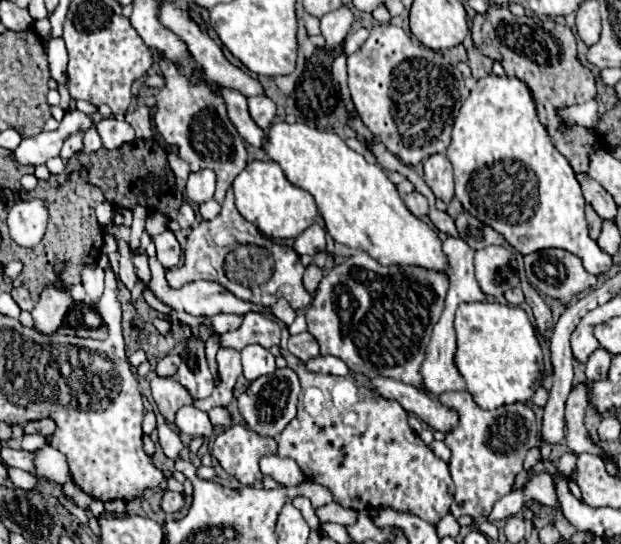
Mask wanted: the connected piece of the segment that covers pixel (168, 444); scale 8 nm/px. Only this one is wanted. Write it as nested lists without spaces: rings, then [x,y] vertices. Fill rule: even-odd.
[[[160,424],[160,426],[158,426],[158,444],[162,446],[164,454],[166,454],[168,458],[172,458],[172,460],[178,458],[180,450],[184,448],[178,432],[172,430],[170,424]]]

